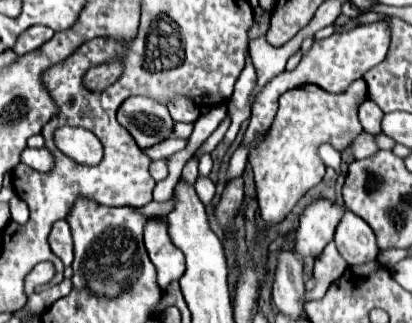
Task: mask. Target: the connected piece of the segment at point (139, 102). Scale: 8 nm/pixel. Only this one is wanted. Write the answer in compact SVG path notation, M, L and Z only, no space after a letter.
M132 96L118 108L118 122L124 126L136 144L152 148L174 134L174 120L164 104L146 96Z

